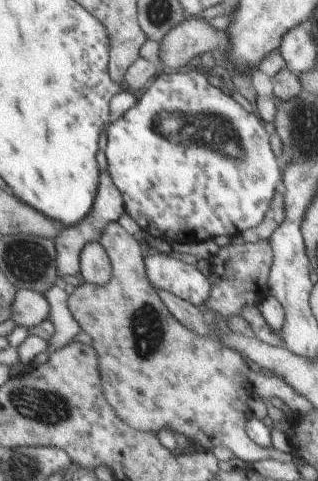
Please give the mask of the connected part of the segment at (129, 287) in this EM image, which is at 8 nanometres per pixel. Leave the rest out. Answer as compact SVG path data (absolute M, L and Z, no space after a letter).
M112 220L101 229L98 240L108 256L109 264L111 265L111 276L103 286L86 283L74 286L72 293L67 295L66 305L70 315L80 326L80 329L92 339L92 347L94 348L94 351L97 352L97 363L100 364L101 388L109 407L117 413L117 416L125 424L132 427L132 429L156 434L159 429L162 429L162 427L170 427L171 432L174 433L175 437L180 435L184 436L200 450L213 450L214 447L218 447L219 445L227 447L233 452L236 458L242 461L242 463L246 461L251 463L253 461L270 459L292 462L290 461L290 455L284 453L279 454L275 453L274 450L263 449L263 447L255 444L249 436L244 435L244 419L250 417L250 411L248 411L246 399L248 399L248 393L252 393L252 391L250 391L252 387L246 383L246 369L248 369L248 367L246 367L246 363L244 363L244 358L241 355L238 355L233 349L226 348L217 339L216 333L214 336L198 336L196 332L184 327L184 325L178 323L177 319L173 318L173 314L163 306L157 292L154 291L149 284L145 275L145 255L143 253L143 244L135 235L128 234L128 232L126 232L116 220Z

